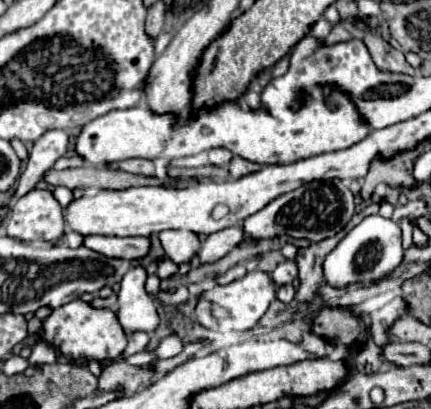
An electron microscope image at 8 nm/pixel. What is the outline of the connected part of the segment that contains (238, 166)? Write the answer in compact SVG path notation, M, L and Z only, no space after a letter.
M233 157L231 163L229 163L229 175L233 179L239 179L239 177L243 177L247 173L253 173L253 171L259 171L259 169L261 169L259 163L251 163L251 161L241 159L241 157Z

